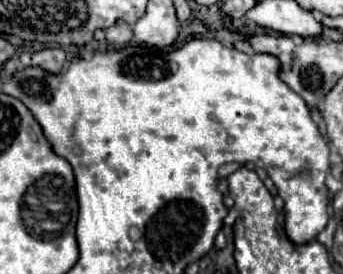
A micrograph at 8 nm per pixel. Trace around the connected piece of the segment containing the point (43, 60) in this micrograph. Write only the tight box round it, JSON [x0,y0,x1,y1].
[19,48,65,74]

